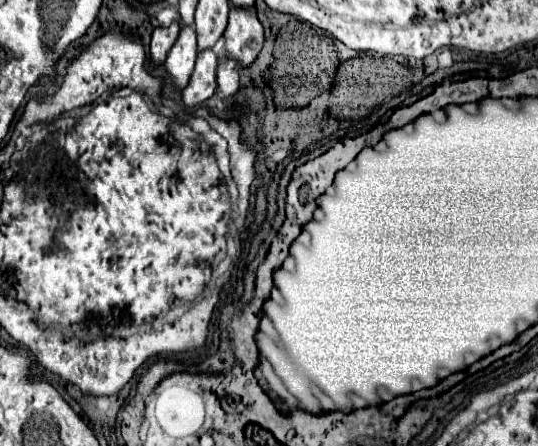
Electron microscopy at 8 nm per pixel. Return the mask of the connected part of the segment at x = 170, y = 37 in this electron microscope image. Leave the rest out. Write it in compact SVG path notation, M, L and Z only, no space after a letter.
M173 21L169 27L157 27L151 37L151 59L153 63L163 63L167 57L167 51L173 47L177 35L179 35L179 21Z

